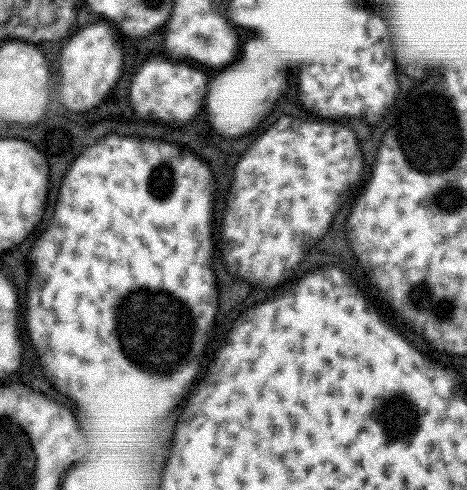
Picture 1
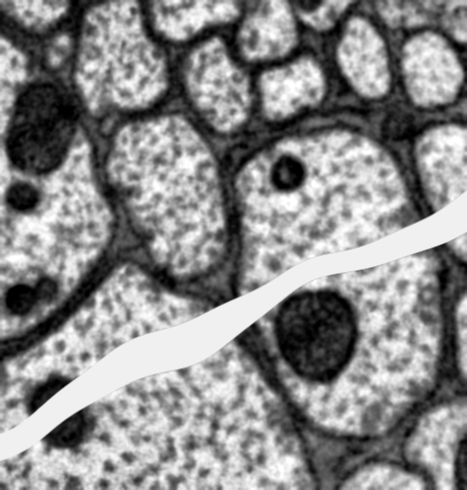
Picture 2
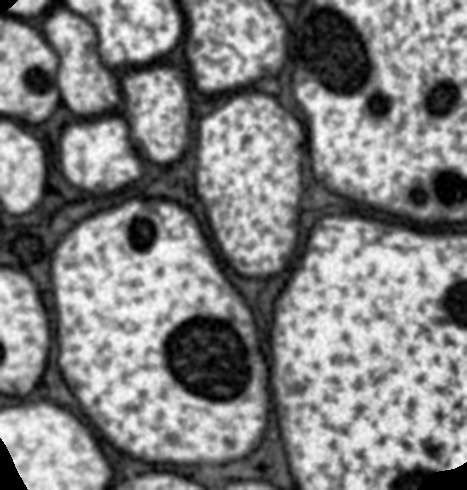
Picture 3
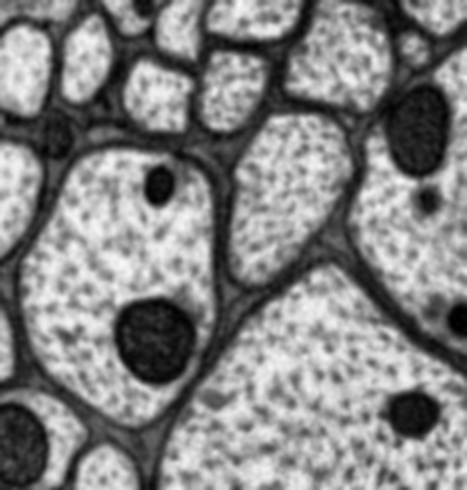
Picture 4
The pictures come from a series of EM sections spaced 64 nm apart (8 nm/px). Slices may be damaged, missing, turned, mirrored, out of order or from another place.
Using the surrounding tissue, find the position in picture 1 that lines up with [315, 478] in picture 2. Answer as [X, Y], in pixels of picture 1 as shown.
[161, 468]

